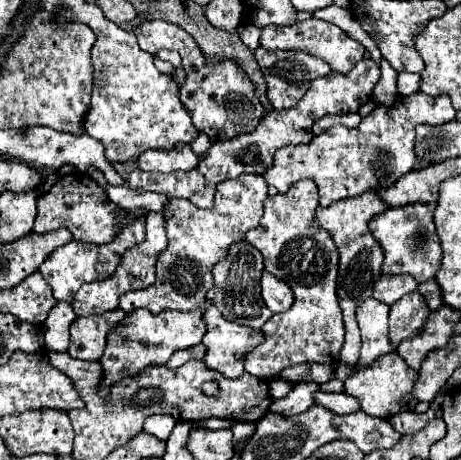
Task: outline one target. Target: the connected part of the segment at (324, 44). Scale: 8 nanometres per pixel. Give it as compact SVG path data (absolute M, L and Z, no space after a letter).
M309 18L305 22L297 22L293 26L265 26L261 34L261 46L267 50L305 50L311 56L323 58L335 72L349 72L359 60L363 60L365 48L357 40L353 40L345 30L325 20Z

